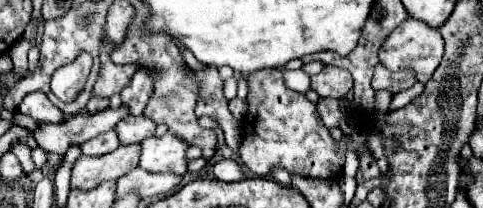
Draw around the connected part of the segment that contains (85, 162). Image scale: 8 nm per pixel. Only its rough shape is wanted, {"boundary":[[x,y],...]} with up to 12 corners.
{"boundary":[[139,144],[73,164],[71,186],[91,190],[139,166]]}

